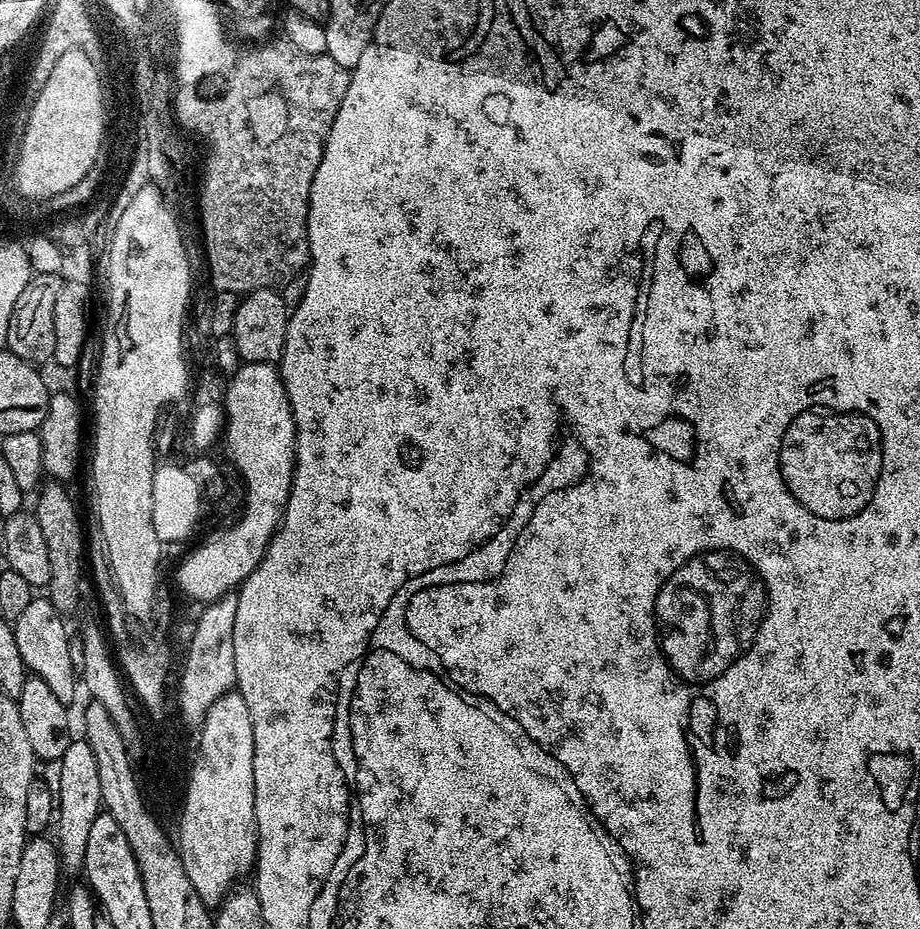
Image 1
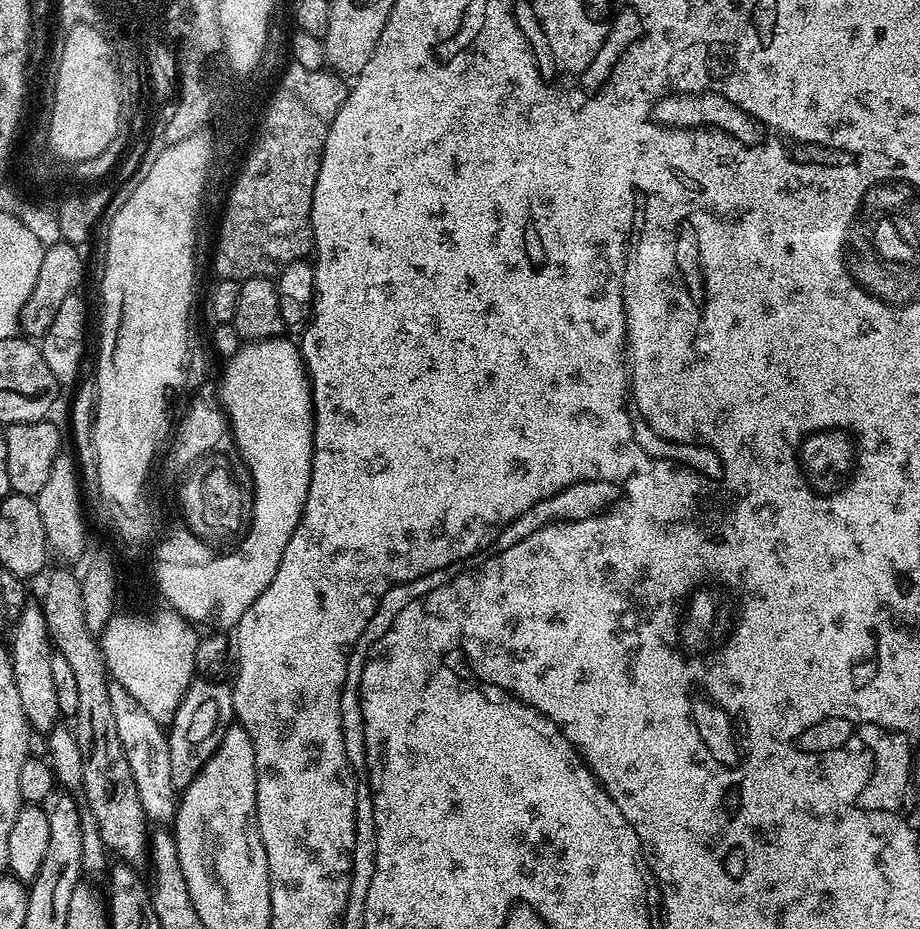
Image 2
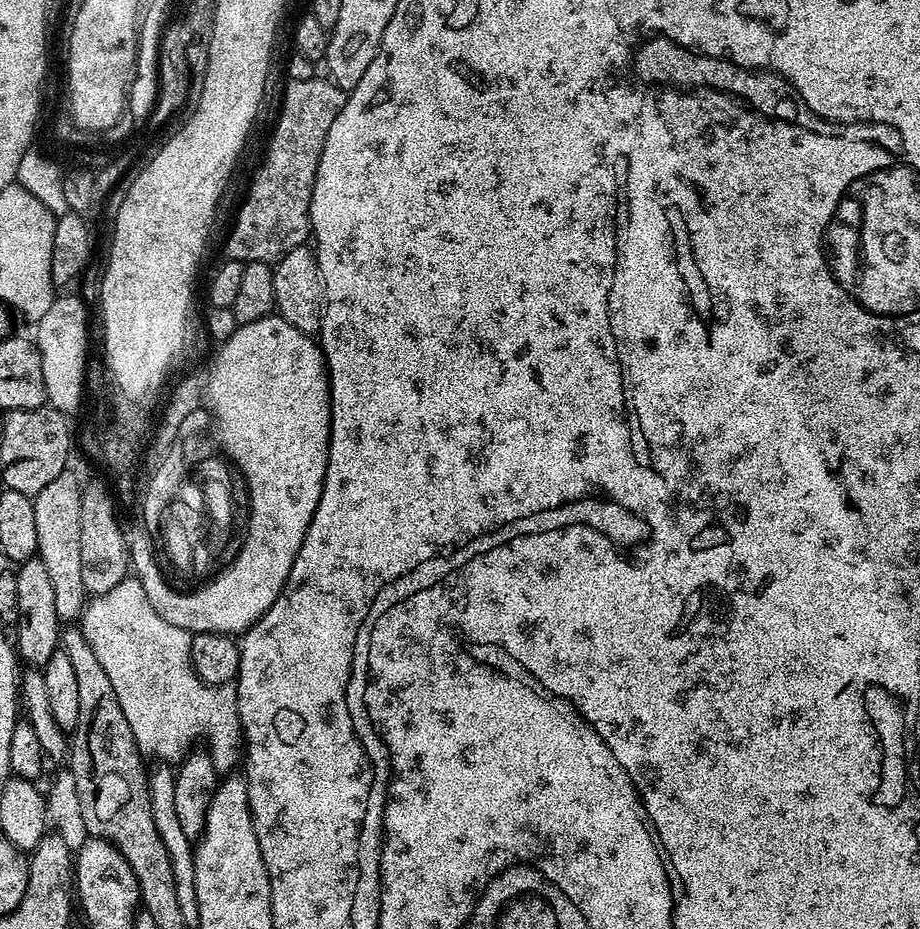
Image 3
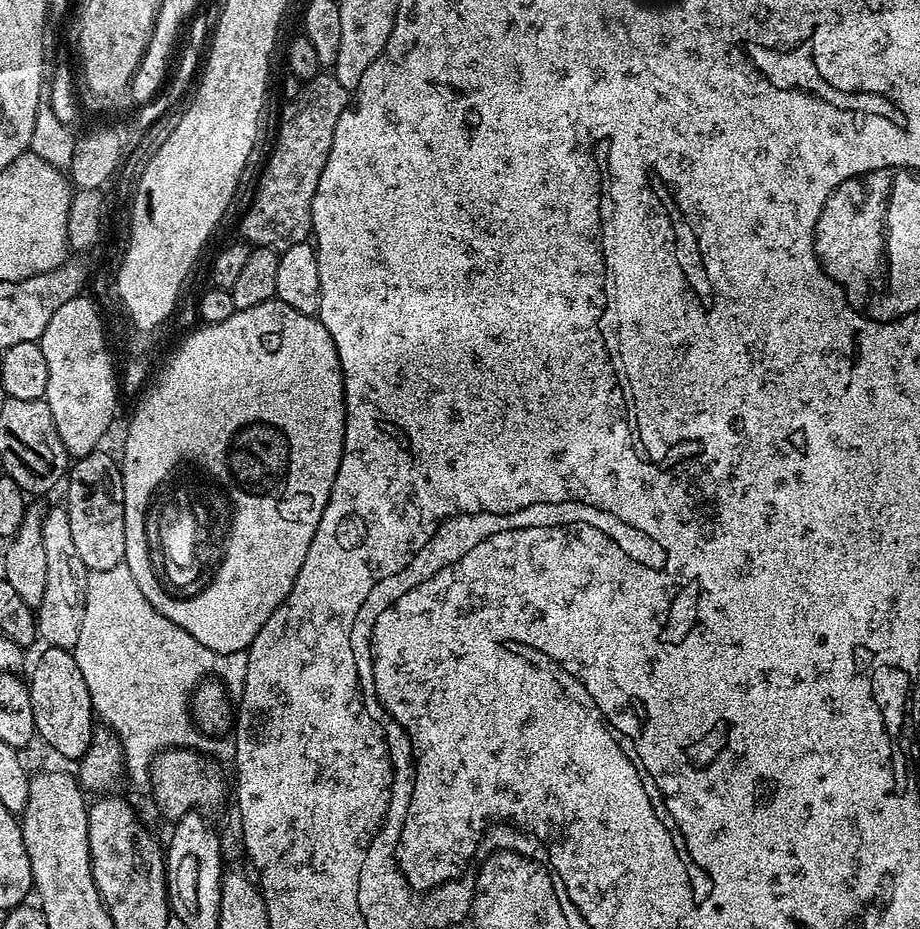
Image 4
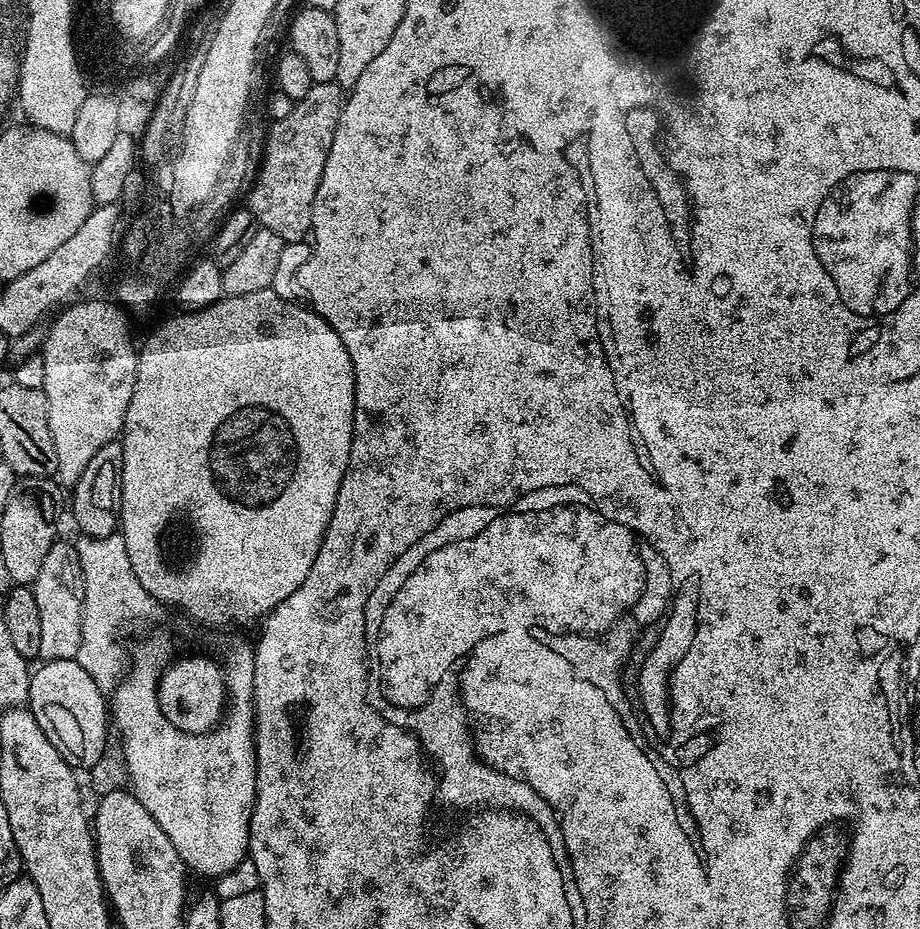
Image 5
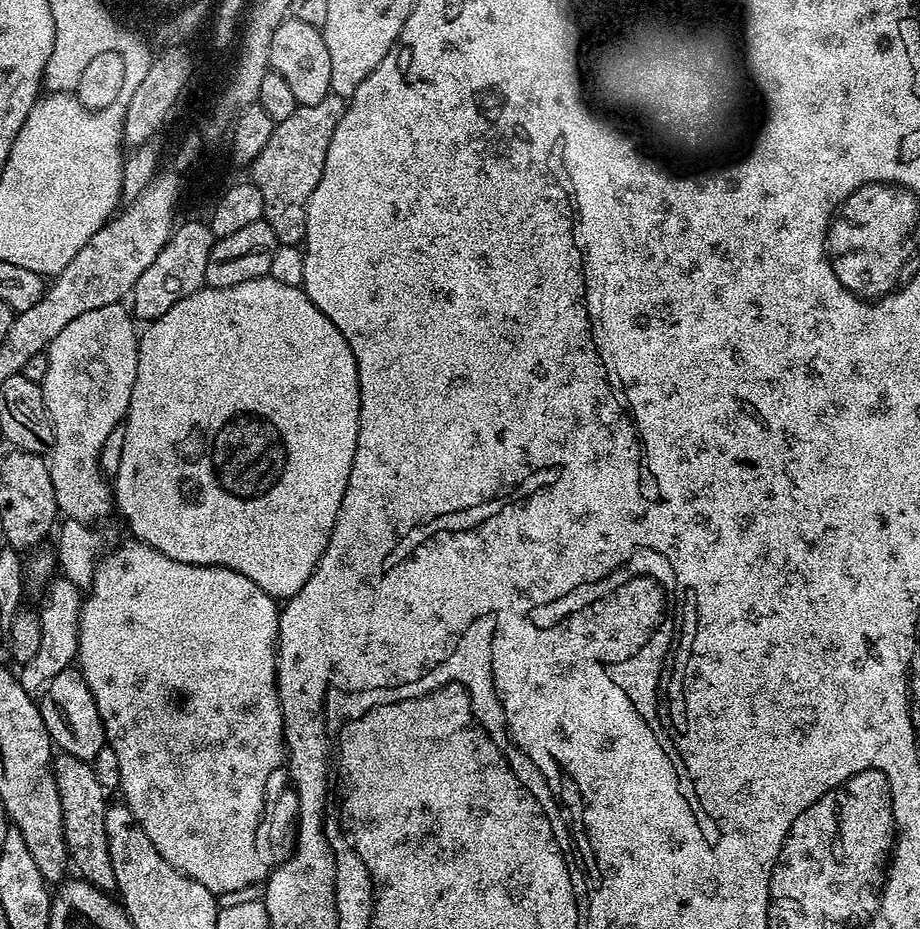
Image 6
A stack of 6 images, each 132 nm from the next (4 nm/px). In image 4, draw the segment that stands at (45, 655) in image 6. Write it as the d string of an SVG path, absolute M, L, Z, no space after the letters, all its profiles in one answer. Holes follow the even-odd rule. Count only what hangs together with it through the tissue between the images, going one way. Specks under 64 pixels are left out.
M64 506L49 507L44 513L42 542L46 545L46 594L42 594L40 607L35 609L36 631L41 641L49 648L72 650L81 633L85 617L87 578L90 573L78 556L70 531L70 518Z

